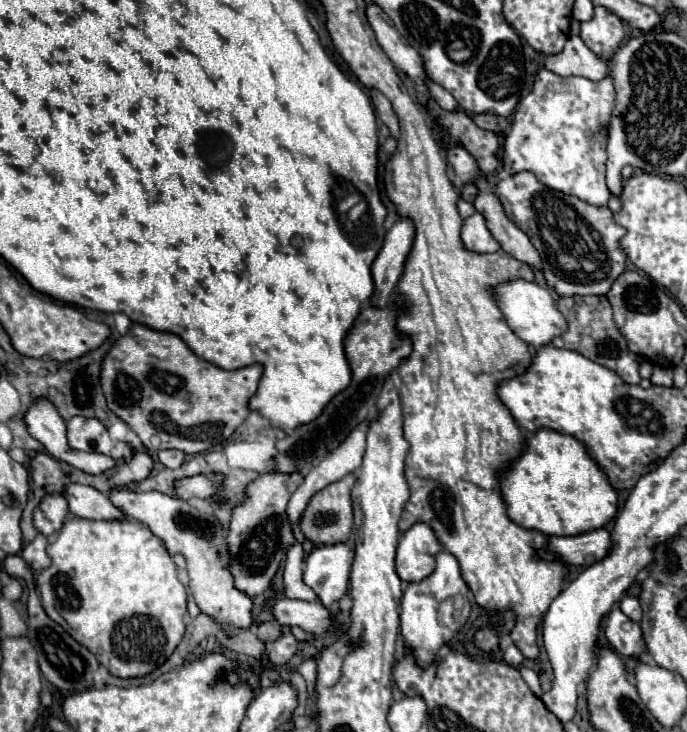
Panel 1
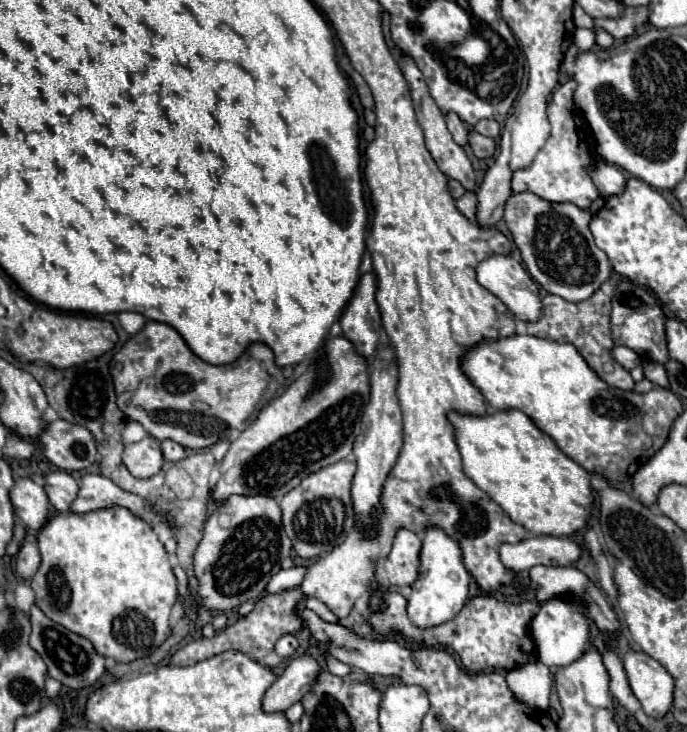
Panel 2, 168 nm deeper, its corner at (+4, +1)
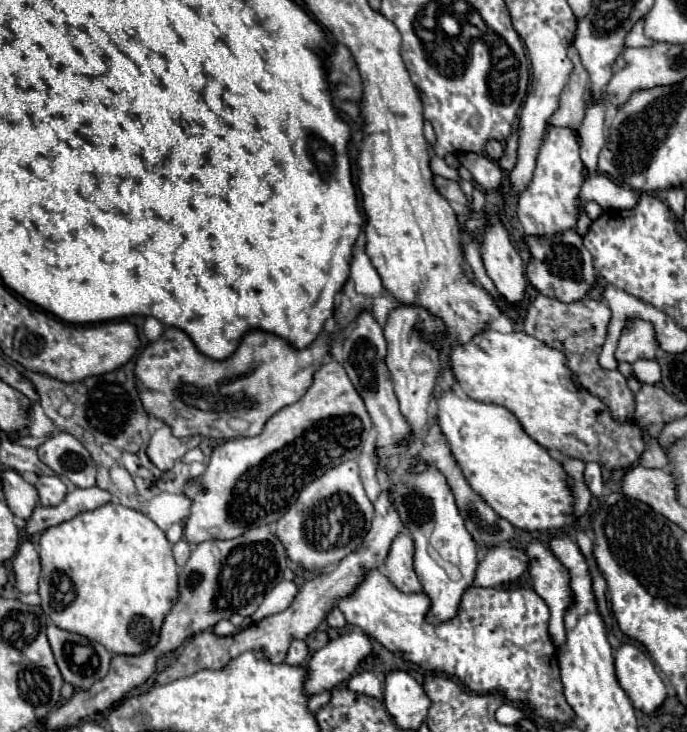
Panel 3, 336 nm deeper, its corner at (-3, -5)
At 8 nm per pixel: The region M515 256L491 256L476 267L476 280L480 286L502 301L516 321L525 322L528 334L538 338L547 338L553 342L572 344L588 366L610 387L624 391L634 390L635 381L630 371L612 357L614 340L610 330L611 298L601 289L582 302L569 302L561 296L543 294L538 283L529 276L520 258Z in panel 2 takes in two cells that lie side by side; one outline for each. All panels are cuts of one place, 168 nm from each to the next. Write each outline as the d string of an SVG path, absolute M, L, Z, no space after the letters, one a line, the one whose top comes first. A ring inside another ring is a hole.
M491 256L476 267L476 280L480 286L494 294L496 298L502 301L512 317L520 322L533 322L541 319L543 307L541 303L542 289L538 283L529 276L520 258L515 256Z
M599 289L582 302L569 302L561 296L547 293L542 294L541 303L543 307L541 319L526 323L529 335L547 338L553 342L572 344L593 372L596 372L610 387L621 388L624 391L634 390L635 381L630 371L623 368L612 357L612 348L615 344L609 323L610 313L612 313L611 298Z

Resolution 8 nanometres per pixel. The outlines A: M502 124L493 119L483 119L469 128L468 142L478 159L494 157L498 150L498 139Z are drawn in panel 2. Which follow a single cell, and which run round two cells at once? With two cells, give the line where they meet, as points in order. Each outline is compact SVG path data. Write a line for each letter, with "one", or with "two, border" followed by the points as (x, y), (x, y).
A: two, border (471, 128), (484, 135), (497, 140)

